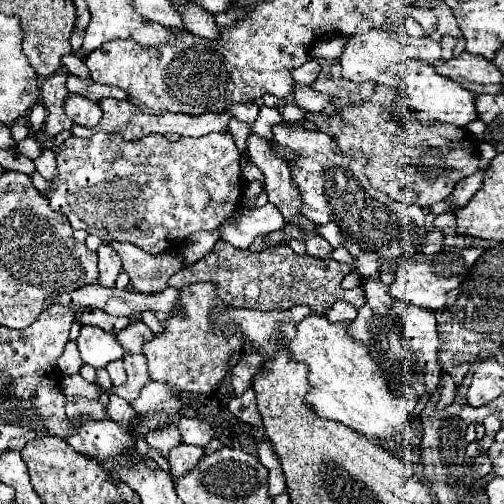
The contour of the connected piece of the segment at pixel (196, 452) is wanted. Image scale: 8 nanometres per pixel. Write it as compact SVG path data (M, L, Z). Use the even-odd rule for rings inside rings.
M181 443L179 447L173 447L173 451L169 451L169 465L171 465L171 477L177 481L181 479L187 471L191 471L193 467L197 467L197 463L201 461L201 457L205 455L203 447L193 447L193 445L185 445Z

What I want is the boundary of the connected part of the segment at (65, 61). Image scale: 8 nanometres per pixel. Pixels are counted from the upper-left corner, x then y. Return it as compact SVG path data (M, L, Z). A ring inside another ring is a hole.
M75 53L63 55L63 57L61 57L61 65L63 65L69 73L73 73L73 75L77 75L77 77L87 77L87 75L89 75L87 65L85 65Z

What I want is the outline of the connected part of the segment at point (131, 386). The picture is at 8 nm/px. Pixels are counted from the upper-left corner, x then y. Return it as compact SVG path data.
M137 353L137 355L125 355L123 357L125 361L125 371L127 371L127 383L121 385L121 387L113 387L111 391L107 393L115 393L115 395L121 395L123 399L127 399L129 403L133 399L137 399L137 393L141 391L141 387L145 383L149 383L149 373L147 373L147 359L145 355Z

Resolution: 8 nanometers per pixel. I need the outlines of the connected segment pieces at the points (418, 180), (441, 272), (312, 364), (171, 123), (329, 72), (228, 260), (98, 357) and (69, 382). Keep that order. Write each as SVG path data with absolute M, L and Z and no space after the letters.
M409 113L409 123L397 121L393 131L371 137L369 151L363 153L369 159L365 175L379 191L401 203L429 207L433 203L445 201L453 193L453 187L479 167L477 147L471 139L461 139L461 131L465 129L453 127L449 123L433 123L431 127L425 127L413 113Z
M443 247L437 255L425 255L419 253L411 259L401 260L395 271L395 281L389 285L389 295L405 303L413 303L425 309L443 309L447 303L449 291L457 289L461 281L465 279L465 273L473 267L473 263L481 257L485 249L483 247Z
M317 315L303 319L297 327L289 351L293 359L305 361L311 371L309 384L313 389L306 395L305 403L309 403L323 419L339 421L369 439L393 439L409 429L411 413L419 397L417 393L407 393L405 397L395 395L385 379L381 379L381 385L375 385L373 377L385 375L379 371L369 349L347 333L347 327L349 321L331 323L327 317Z
M101 99L99 107L103 109L103 119L97 127L85 129L81 125L75 125L71 133L81 139L89 139L98 131L107 131L107 133L119 133L125 141L135 141L141 137L147 137L151 133L177 133L177 135L189 135L189 137L203 137L207 133L213 133L217 129L227 129L229 121L233 119L231 113L203 113L199 117L191 115L177 115L177 113L161 113L161 115L151 115L151 113L141 113L133 103L127 99Z
M323 65L319 77L313 83L315 91L327 93L331 97L331 105L333 107L343 107L349 103L357 103L357 101L365 101L371 97L375 83L369 87L363 87L361 83L355 81L347 81L341 77L341 65Z
M217 241L209 255L197 261L191 269L183 269L173 275L173 279L169 279L169 285L179 289L191 283L211 281L217 283L221 297L231 307L283 311L291 309L293 305L307 305L317 315L327 315L335 301L345 300L357 309L364 305L365 296L361 286L350 290L341 289L343 277L347 277L351 271L353 265L349 263L339 263L335 259L317 259L313 255L297 255L287 245L253 253L249 249L235 249L225 241Z
M83 325L77 345L81 351L81 359L95 369L103 369L107 363L121 359L125 355L125 351L119 345L119 341L115 339L115 335L105 333L99 327Z
M81 375L63 377L61 379L61 391L65 391L65 395L81 395L87 399L99 397L99 387L95 383L87 383Z

